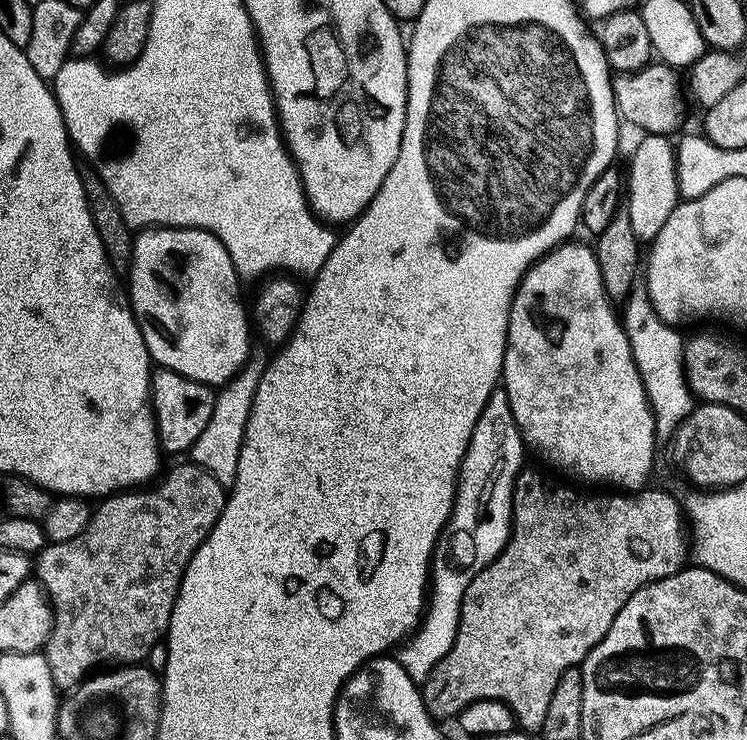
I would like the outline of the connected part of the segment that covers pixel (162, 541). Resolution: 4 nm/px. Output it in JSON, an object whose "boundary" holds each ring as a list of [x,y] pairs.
{"boundary":[[[180,464],[164,478],[143,490],[107,497],[101,508],[93,511],[84,533],[70,542],[47,545],[37,557],[36,576],[54,610],[54,628],[46,655],[61,691],[79,687],[103,666],[143,665],[151,651],[167,637],[174,606],[182,600],[186,570],[194,554],[218,526],[229,493],[214,473],[196,464]]]}

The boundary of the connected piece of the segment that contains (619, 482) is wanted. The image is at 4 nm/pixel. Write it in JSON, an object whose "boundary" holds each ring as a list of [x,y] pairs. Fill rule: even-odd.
{"boundary":[[[569,242],[555,248],[554,251],[536,261],[520,283],[520,289],[512,303],[510,326],[508,327],[508,349],[504,359],[504,374],[502,377],[503,391],[508,393],[510,406],[514,410],[514,418],[518,422],[520,432],[524,436],[525,445],[532,448],[548,464],[557,468],[557,473],[565,472],[573,481],[585,480],[585,485],[600,486],[596,484],[609,484],[609,489],[619,490],[624,494],[645,491],[652,480],[652,467],[656,464],[656,413],[652,411],[652,404],[644,389],[632,347],[628,341],[628,334],[618,312],[615,312],[614,301],[606,294],[606,286],[602,282],[602,270],[598,266],[598,258],[591,247],[584,244]]]}

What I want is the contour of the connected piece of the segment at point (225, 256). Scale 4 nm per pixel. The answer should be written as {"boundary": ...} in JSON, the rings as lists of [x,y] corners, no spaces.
{"boundary":[[[145,228],[136,238],[134,258],[132,259],[130,269],[131,276],[132,296],[130,292],[130,307],[136,313],[137,322],[140,323],[140,329],[148,347],[148,355],[152,357],[159,367],[169,368],[186,378],[190,378],[194,382],[202,382],[207,388],[219,390],[227,386],[247,366],[249,360],[254,355],[254,349],[252,349],[252,336],[254,340],[254,332],[250,327],[250,312],[249,309],[248,312],[244,309],[244,296],[240,293],[240,287],[242,287],[240,275],[236,272],[236,267],[226,250],[226,246],[222,246],[219,238],[210,232],[203,232],[197,228]]]}

